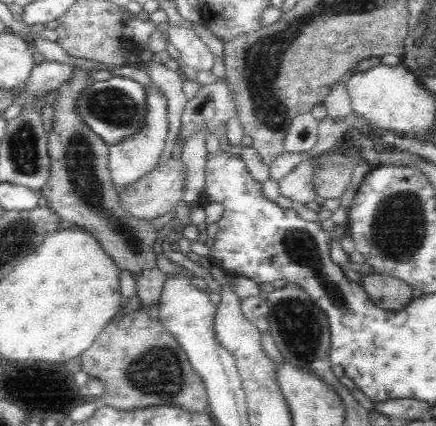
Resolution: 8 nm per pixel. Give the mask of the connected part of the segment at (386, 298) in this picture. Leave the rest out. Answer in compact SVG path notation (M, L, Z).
M372 272L362 277L364 291L371 302L385 311L403 311L413 298L413 289L400 279Z

